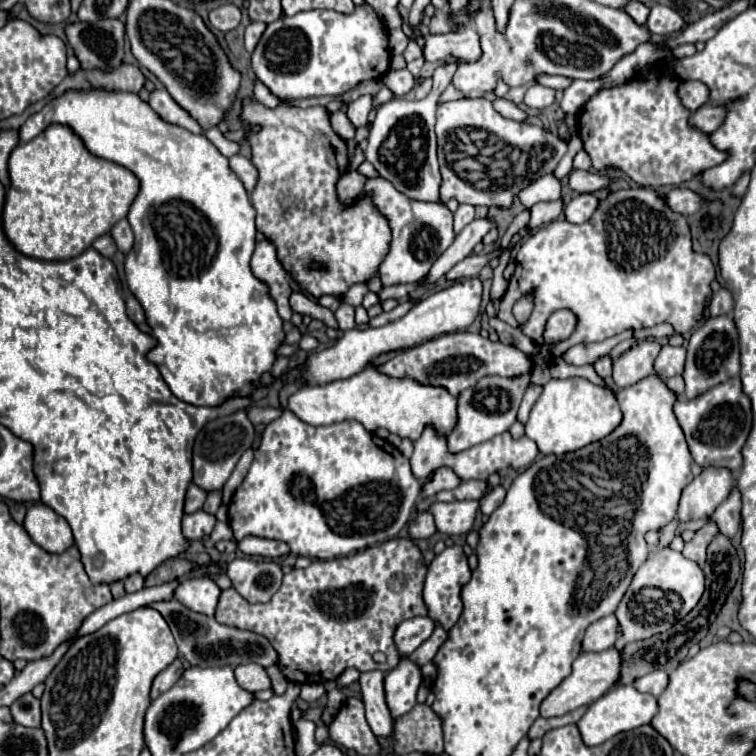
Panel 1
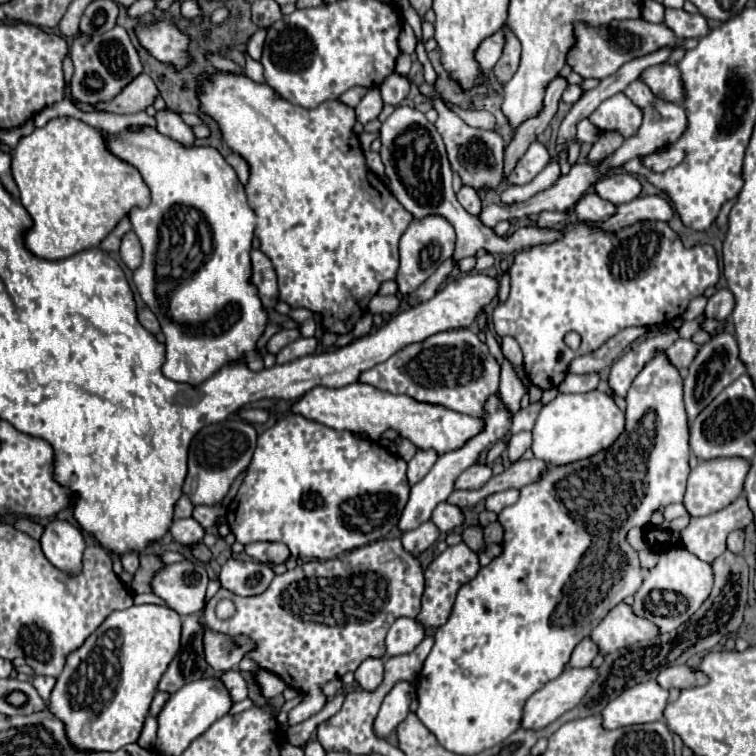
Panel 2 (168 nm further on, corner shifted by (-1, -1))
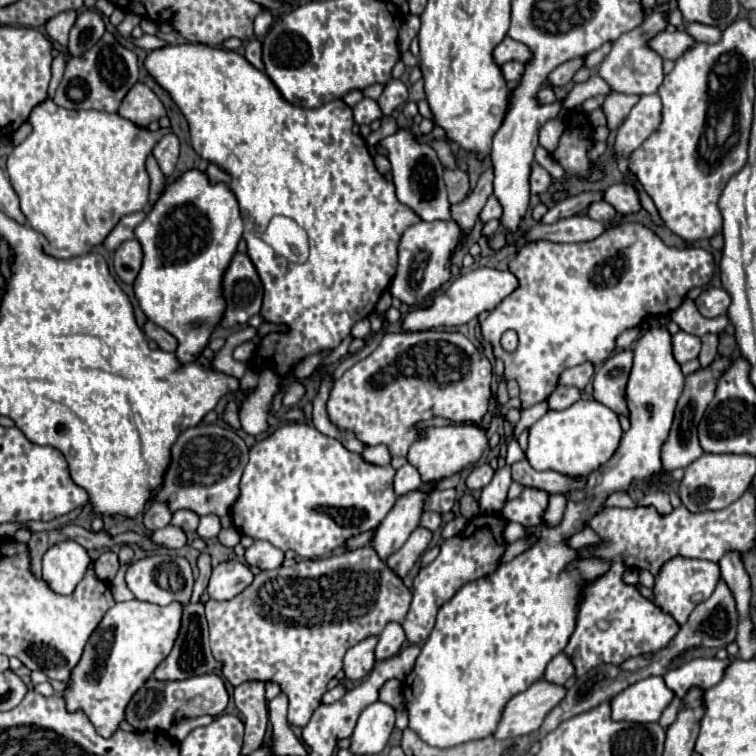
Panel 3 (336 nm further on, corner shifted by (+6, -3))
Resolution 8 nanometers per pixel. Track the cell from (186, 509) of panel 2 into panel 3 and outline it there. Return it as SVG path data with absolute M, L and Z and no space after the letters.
M153 501L153 503L149 505L149 509L145 511L145 515L143 515L143 525L145 525L149 531L161 529L161 527L169 525L171 515L173 515L173 513L167 509L165 503L157 503L157 501Z

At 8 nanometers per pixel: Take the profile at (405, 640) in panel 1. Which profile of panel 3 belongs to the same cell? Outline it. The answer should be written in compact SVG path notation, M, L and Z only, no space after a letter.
M389 623L383 633L379 635L379 643L377 643L377 649L375 649L375 659L377 661L383 661L383 659L389 659L393 657L395 653L401 651L405 643L405 631L399 623Z

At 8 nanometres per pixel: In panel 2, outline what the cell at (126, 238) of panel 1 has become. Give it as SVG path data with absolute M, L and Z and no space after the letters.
M128 231L124 237L122 237L122 245L120 245L120 257L122 261L130 267L130 269L136 269L142 261L142 247L140 247L140 241L136 237L134 231Z

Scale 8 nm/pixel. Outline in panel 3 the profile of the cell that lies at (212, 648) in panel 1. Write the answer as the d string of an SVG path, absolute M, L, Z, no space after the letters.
M121 565L117 572L117 577L115 577L113 583L111 583L111 593L113 593L113 599L115 599L115 601L131 601L131 599L133 599L133 593L131 593L131 591L127 589L127 585L125 585L126 570L127 565Z

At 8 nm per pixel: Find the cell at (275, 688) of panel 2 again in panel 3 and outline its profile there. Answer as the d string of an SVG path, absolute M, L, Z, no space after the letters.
M251 681L243 683L233 693L237 709L245 715L245 743L243 755L253 753L261 747L265 729L267 729L267 699L265 699L265 683Z

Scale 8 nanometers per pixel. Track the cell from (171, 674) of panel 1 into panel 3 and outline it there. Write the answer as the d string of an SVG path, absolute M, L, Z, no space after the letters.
M201 603L185 605L179 637L177 637L169 657L165 657L159 663L159 667L155 669L155 679L177 681L177 679L187 679L187 677L195 677L195 675L205 675L205 673L211 673L215 669L215 663L217 661L213 659L211 649L209 649L209 631L207 631L207 619L203 613L203 605Z

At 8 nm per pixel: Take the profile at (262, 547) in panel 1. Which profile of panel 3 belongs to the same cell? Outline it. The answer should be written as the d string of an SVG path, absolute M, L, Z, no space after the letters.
M255 541L245 551L245 559L249 565L257 565L259 569L277 569L281 567L285 553L281 549L275 549L275 545L269 541Z

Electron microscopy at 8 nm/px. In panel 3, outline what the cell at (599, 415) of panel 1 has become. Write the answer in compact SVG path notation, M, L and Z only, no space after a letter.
M581 399L569 409L547 411L535 425L529 429L529 447L525 451L529 463L543 471L553 469L563 475L589 475L611 459L617 451L623 429L619 425L617 413L609 407L597 403L595 399Z

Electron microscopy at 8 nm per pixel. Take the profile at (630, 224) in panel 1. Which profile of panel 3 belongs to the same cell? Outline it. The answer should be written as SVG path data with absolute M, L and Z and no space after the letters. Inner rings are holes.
M621 223L607 229L607 233L601 233L595 241L567 245L553 241L531 241L519 249L515 259L509 261L509 271L519 279L519 289L481 321L481 335L493 345L493 357L505 363L505 379L515 379L519 383L523 411L539 401L547 401L557 387L557 379L563 369L585 361L601 365L613 353L619 333L629 327L637 327L651 315L671 315L691 287L703 287L711 281L715 263L713 255L705 249L667 247L645 225ZM507 329L515 329L519 335L519 347L515 353L501 349L499 339Z

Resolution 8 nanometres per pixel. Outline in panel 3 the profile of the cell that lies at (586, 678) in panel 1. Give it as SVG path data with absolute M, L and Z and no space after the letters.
M545 679L533 683L523 693L517 693L507 701L503 709L503 717L493 733L495 739L509 739L519 735L529 735L537 731L545 719L545 715L565 697L565 689L561 685L553 685Z

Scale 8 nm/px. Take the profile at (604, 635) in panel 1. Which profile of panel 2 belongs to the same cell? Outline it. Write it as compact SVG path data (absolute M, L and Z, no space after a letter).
M586 637L576 645L570 659L570 667L588 667L596 655L598 655L598 645L590 637Z

